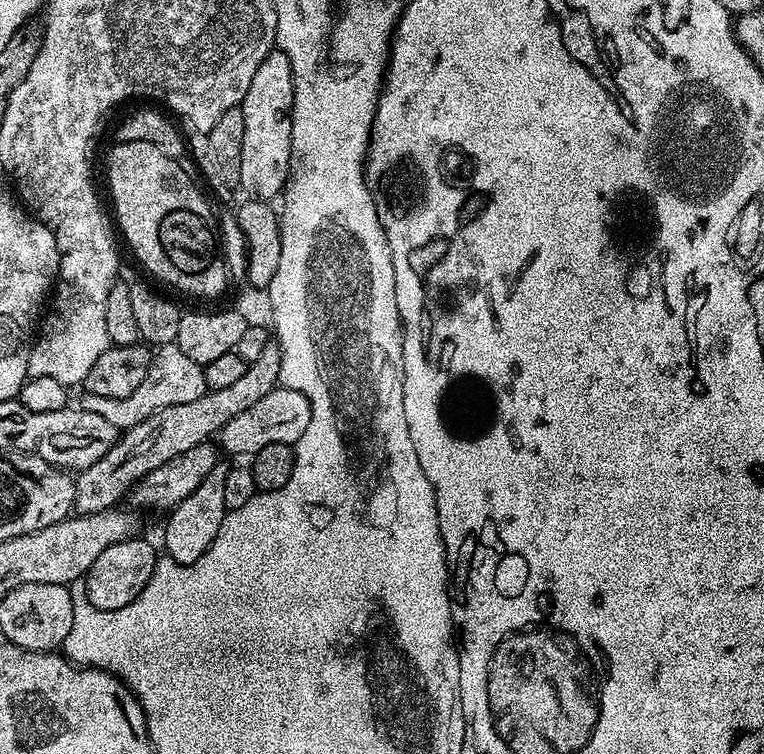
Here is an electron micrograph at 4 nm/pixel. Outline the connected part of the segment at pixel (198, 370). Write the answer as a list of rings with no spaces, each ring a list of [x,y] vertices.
[[[176,343],[161,344],[155,349],[152,365],[142,378],[142,386],[134,390],[126,398],[102,398],[101,396],[85,395],[82,406],[87,412],[98,414],[101,418],[106,418],[117,430],[127,430],[138,426],[146,418],[158,414],[160,408],[166,406],[182,406],[182,402],[194,402],[194,398],[202,398],[204,392],[209,391],[206,386],[206,378],[202,365],[194,362],[194,358],[186,358],[182,350]]]

